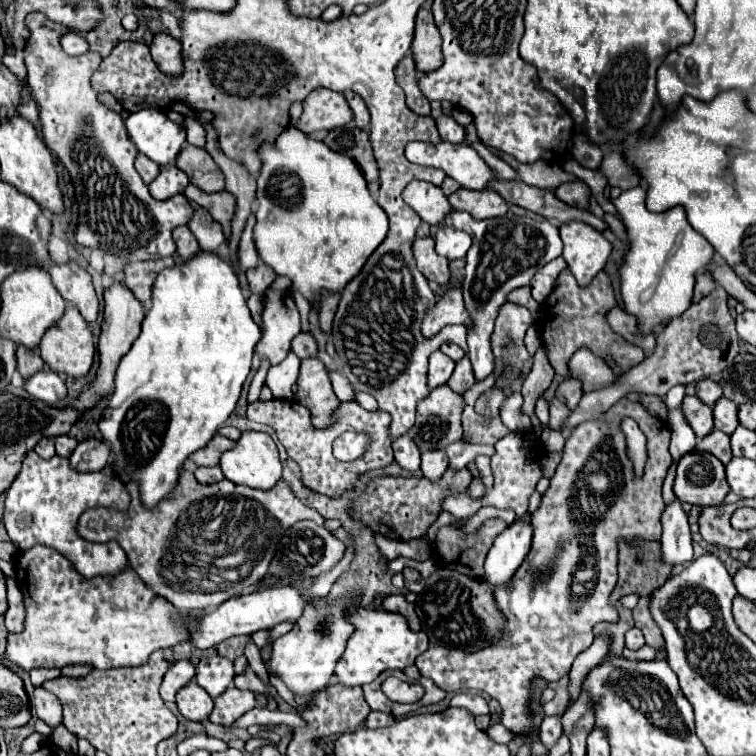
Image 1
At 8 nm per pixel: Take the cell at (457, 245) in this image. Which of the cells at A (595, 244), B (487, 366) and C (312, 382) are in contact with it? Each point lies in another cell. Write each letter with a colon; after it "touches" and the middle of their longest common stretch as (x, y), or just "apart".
A: apart
B: touches (463, 231)
C: apart

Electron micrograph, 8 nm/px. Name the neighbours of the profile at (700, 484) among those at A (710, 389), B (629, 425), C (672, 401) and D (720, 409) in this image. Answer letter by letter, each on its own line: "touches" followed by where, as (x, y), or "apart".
A: apart
B: apart
C: apart
D: apart

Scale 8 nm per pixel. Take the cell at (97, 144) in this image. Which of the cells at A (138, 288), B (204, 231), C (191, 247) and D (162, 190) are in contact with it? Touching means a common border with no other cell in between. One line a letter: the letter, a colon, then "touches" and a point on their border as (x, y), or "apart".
A: touches (148, 259)
B: touches (190, 217)
C: touches (173, 236)
D: touches (160, 199)

